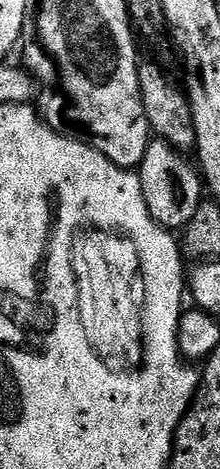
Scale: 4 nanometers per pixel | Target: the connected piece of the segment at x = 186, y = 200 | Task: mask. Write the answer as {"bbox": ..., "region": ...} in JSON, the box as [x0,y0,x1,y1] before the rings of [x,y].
{"bbox":[140,138,204,232],"region":[[[155,138],[144,153],[140,168],[142,192],[148,213],[160,226],[171,232],[181,232],[192,221],[192,213],[204,202],[204,180],[199,168],[190,163],[183,152],[170,147],[163,139]]]}

